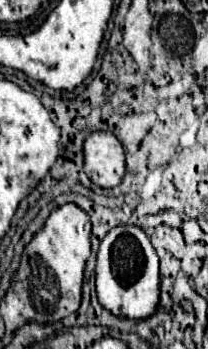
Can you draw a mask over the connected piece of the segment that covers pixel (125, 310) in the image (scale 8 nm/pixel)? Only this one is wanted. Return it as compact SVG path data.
M117 225L101 241L97 253L97 297L115 315L145 319L155 313L159 303L159 259L147 233L137 225Z

